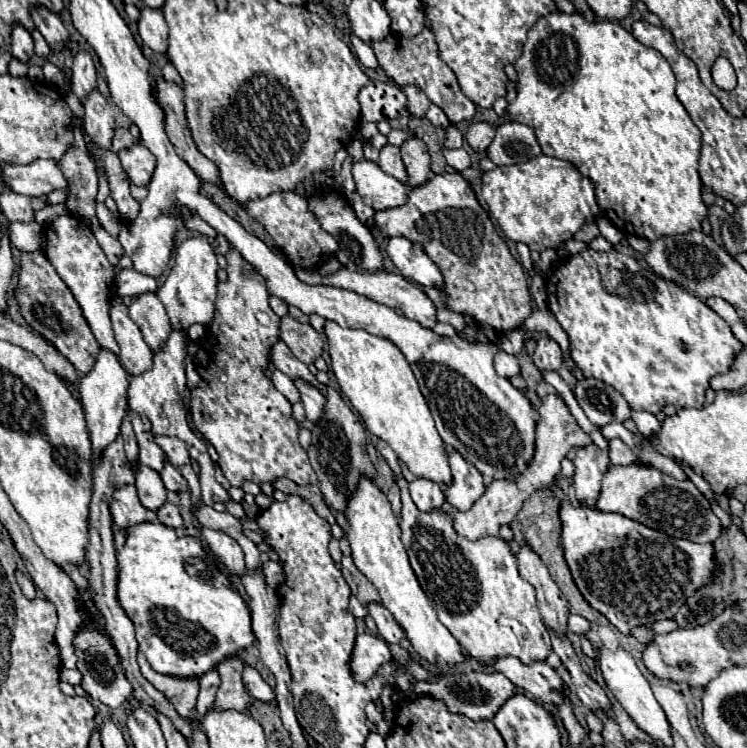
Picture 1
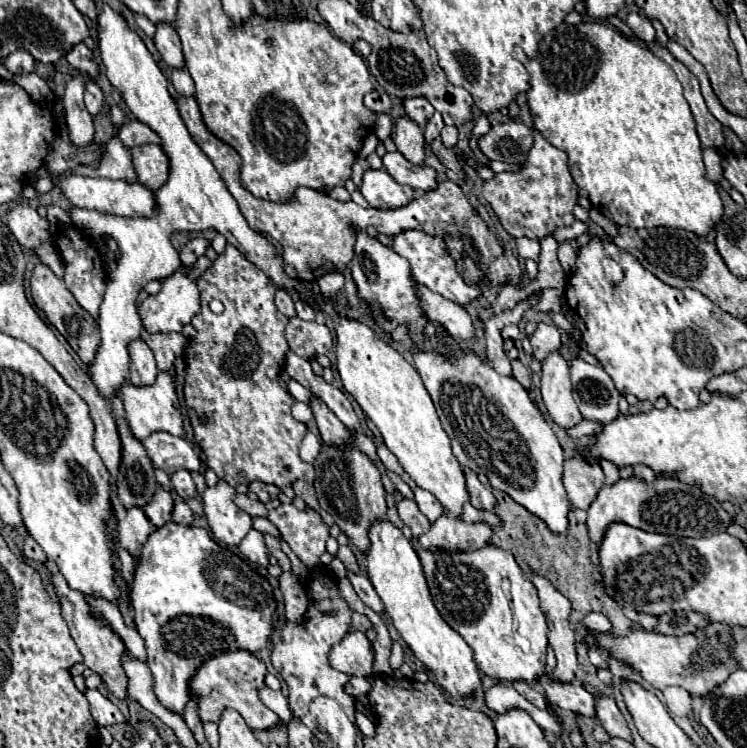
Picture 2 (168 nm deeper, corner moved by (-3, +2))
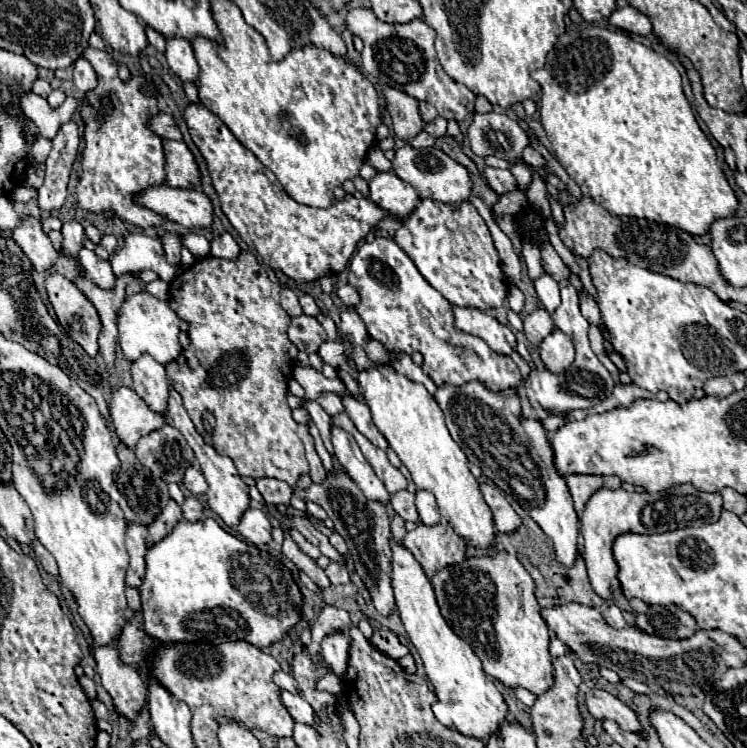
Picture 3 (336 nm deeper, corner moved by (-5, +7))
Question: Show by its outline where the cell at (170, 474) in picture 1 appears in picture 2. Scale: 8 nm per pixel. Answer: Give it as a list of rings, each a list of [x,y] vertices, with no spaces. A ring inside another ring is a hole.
[[[176,471],[172,475],[172,483],[174,483],[176,493],[180,497],[184,497],[186,501],[192,499],[192,497],[196,497],[196,485],[194,485],[194,481],[192,481],[192,477],[190,477],[188,471]]]

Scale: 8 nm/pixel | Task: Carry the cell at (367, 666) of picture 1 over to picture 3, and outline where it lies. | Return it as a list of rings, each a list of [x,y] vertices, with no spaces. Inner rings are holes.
[[[334,632],[322,640],[320,654],[336,676],[344,676],[348,670],[350,644],[352,644],[352,638],[342,632]]]

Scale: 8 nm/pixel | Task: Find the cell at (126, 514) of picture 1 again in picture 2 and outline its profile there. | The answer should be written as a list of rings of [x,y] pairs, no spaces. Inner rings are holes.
[[[140,507],[128,509],[128,515],[118,521],[118,545],[124,547],[134,561],[140,561],[140,547],[146,543],[148,535],[154,531],[154,525],[146,519]]]

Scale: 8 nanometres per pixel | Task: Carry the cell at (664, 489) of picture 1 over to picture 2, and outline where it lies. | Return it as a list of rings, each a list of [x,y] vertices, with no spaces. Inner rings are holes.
[[[620,479],[614,485],[606,485],[600,489],[592,507],[588,509],[588,537],[600,545],[606,529],[612,523],[628,523],[630,527],[648,531],[648,533],[664,533],[676,537],[710,537],[726,531],[730,525],[730,515],[722,509],[722,505],[702,493],[700,489],[680,483],[676,479],[656,479],[654,483],[632,479]]]

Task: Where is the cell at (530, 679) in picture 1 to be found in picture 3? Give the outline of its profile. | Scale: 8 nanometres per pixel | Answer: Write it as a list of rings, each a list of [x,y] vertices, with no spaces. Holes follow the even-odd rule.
[[[590,690],[590,692],[586,692],[584,700],[586,700],[586,706],[588,706],[588,710],[594,718],[600,718],[600,720],[610,718],[610,720],[618,722],[618,726],[624,728],[624,730],[640,732],[640,724],[638,724],[638,718],[636,718],[634,710],[628,708],[626,704],[622,704],[610,692]]]

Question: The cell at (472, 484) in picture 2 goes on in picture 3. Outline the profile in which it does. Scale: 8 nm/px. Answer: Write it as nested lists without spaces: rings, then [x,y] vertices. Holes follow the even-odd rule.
[[[480,484],[480,490],[482,490],[482,496],[484,496],[486,504],[492,510],[496,530],[498,532],[514,532],[520,526],[520,516],[508,504],[504,494],[498,488],[490,486],[490,484]]]

